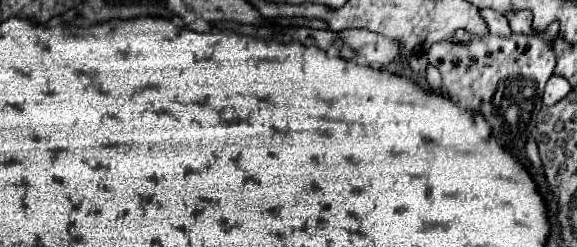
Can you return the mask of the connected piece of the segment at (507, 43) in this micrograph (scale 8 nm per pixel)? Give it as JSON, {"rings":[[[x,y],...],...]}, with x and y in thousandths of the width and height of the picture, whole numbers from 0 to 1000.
{"rings":[[[957,97],[946,130],[932,130],[932,154],[891,138],[887,154],[867,154],[867,146],[821,146],[804,121],[787,138],[790,170],[759,170],[742,202],[742,243],[749,267],[756,267],[766,300],[773,389],[787,405],[794,429],[801,429],[808,453],[832,462],[853,518],[853,551],[863,559],[863,575],[884,615],[884,623],[905,623],[912,599],[912,575],[929,518],[929,470],[939,437],[939,372],[946,324],[960,300],[960,211],[957,178],[967,138],[967,97]]]}

